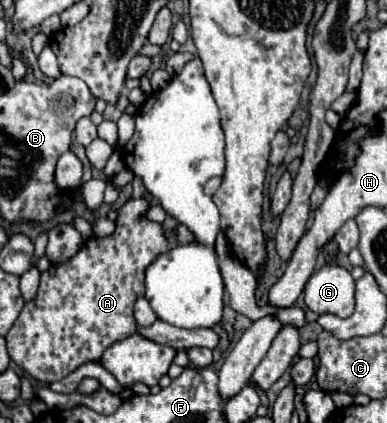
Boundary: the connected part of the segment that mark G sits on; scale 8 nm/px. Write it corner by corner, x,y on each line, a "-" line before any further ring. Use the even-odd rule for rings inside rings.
327,262
309,278
305,304
315,314
351,316
355,310
355,280
351,272
335,262

